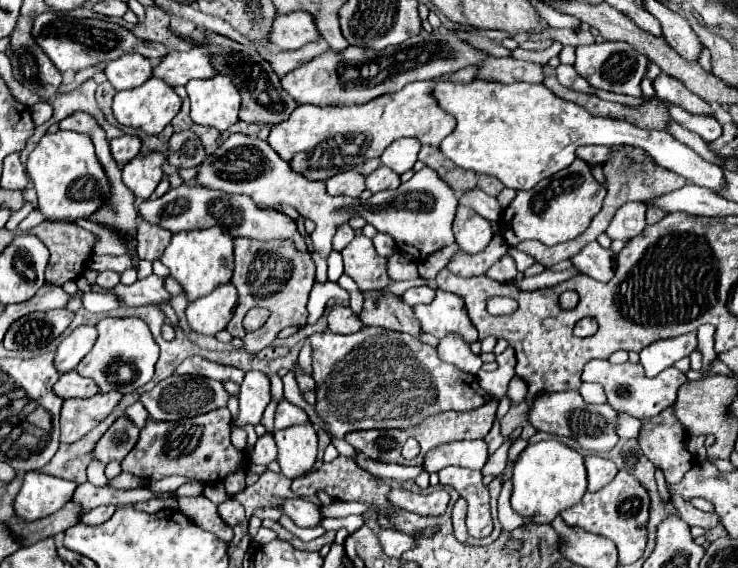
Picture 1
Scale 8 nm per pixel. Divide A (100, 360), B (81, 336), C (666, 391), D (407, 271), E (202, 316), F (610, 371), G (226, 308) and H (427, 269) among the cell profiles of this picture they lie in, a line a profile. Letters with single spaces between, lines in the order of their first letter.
A
B
C F
D
E G
H

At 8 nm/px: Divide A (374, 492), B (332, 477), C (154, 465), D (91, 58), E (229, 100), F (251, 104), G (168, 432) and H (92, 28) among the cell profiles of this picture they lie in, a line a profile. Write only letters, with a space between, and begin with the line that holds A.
A B
C G
D H
E
F

